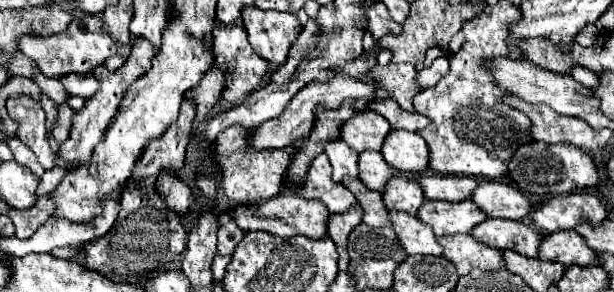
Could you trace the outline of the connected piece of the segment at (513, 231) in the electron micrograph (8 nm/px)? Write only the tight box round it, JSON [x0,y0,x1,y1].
[472,218,542,258]

